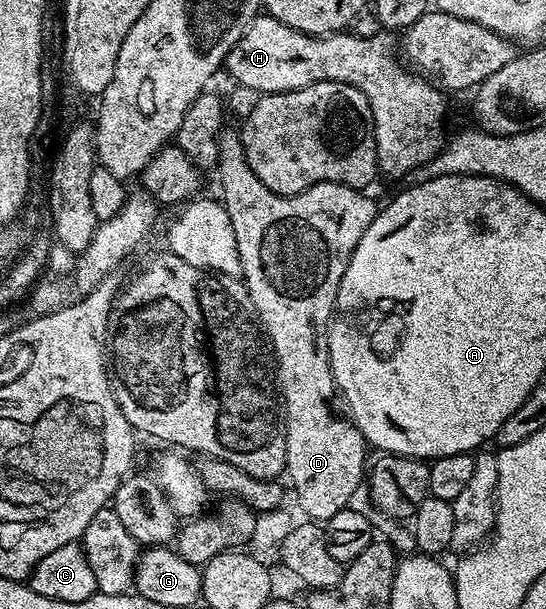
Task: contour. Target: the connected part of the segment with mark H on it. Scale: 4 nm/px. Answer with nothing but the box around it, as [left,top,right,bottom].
[225,16,448,179]

